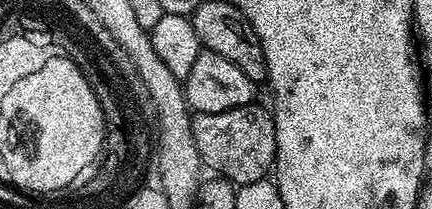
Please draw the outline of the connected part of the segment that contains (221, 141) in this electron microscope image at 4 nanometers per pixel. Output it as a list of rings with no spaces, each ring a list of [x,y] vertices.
[[[259,102],[222,110],[218,114],[195,113],[192,117],[194,146],[198,146],[200,163],[205,169],[213,168],[233,185],[249,184],[265,179],[276,163],[276,127],[272,113]]]

